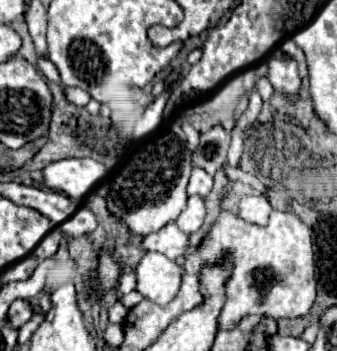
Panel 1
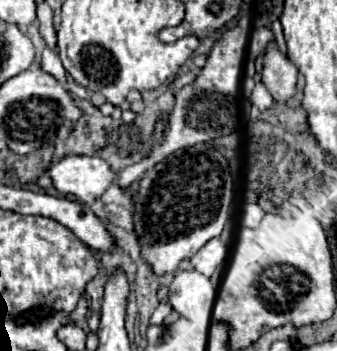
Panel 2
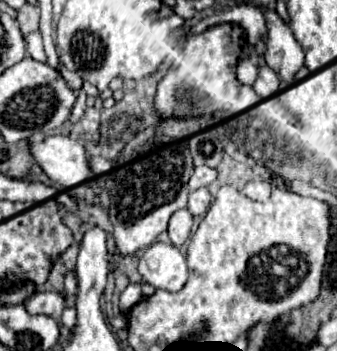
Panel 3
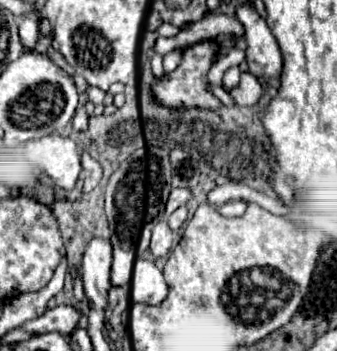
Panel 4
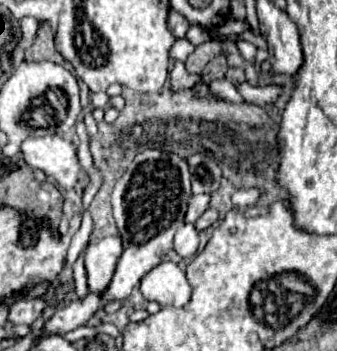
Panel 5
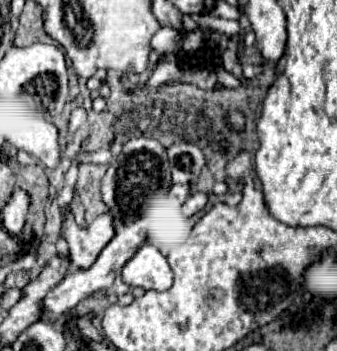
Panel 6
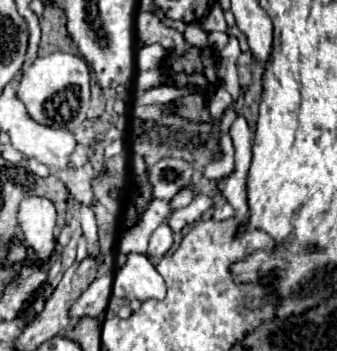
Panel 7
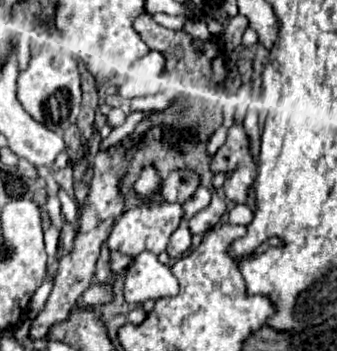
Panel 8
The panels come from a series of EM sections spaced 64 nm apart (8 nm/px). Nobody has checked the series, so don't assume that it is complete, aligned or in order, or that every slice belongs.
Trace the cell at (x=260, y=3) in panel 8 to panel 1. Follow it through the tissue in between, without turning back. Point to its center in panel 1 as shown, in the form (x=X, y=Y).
(x=283, y=73)

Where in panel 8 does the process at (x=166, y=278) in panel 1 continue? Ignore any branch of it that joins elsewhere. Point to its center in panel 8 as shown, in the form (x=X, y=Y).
(x=147, y=278)

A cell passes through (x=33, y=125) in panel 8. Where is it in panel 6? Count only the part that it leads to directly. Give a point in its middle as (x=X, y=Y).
(x=38, y=137)

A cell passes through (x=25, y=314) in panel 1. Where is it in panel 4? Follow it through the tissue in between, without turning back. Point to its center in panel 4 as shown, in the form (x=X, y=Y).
(x=62, y=319)

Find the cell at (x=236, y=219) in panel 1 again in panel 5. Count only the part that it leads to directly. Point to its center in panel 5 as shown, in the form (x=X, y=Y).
(x=238, y=308)

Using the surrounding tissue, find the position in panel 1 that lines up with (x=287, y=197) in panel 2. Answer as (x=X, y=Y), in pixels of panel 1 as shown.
(x=286, y=189)

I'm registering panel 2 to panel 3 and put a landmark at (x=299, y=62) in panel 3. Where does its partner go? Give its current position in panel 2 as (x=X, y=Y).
(x=290, y=73)

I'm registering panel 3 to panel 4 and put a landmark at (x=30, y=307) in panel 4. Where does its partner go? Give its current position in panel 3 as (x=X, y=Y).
(x=23, y=291)

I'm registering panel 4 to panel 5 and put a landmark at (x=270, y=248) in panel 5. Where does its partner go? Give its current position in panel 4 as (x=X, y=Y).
(x=243, y=247)

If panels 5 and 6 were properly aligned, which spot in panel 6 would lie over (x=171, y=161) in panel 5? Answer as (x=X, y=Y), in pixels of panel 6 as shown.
(x=158, y=147)

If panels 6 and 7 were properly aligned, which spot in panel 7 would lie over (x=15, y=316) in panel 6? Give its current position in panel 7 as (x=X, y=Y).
(x=32, y=328)

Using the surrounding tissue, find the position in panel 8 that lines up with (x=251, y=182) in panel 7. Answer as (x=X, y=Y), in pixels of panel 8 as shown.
(x=265, y=183)

